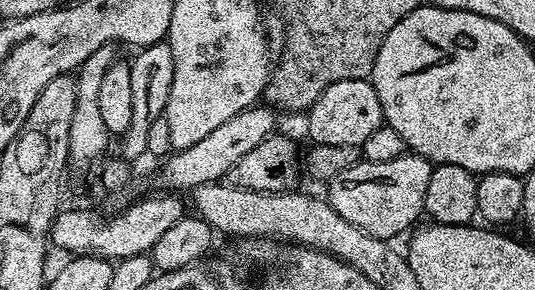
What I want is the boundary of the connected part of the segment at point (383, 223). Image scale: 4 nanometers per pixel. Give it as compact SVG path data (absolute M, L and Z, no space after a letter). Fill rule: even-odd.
M413 154L392 162L359 162L352 170L344 170L344 174L336 174L336 178L329 181L330 205L340 218L352 222L352 226L381 240L393 241L394 236L409 233L419 223L418 215L421 217L424 212L424 194L428 190L431 167L429 160Z

